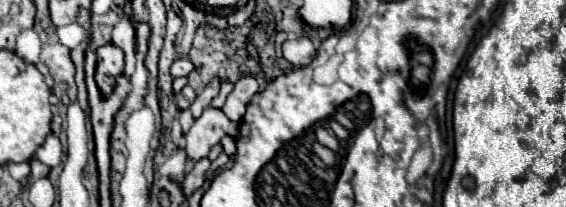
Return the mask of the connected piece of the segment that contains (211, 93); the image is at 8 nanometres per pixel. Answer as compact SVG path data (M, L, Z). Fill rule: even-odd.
M215 79L215 81L211 81L211 83L197 95L197 99L195 99L193 105L191 105L191 111L193 111L193 117L195 117L195 119L197 119L197 117L203 113L203 109L209 107L209 103L217 97L219 87L221 87L221 83Z

